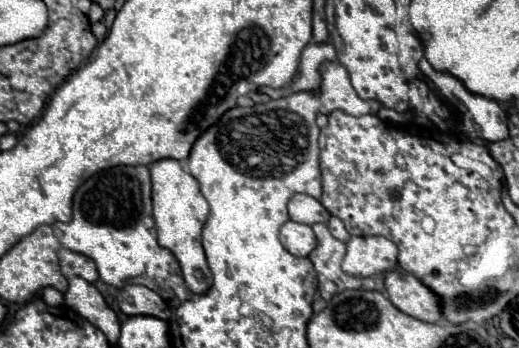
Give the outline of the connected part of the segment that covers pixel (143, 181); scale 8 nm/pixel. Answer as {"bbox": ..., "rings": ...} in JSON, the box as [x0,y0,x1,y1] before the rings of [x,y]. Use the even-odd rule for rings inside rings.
{"bbox":[54,166,192,308],"rings":[[[118,166],[88,178],[74,196],[74,216],[68,224],[54,224],[56,238],[72,252],[96,262],[100,278],[116,288],[128,282],[156,290],[168,306],[176,308],[192,298],[176,256],[156,242],[150,200],[150,172],[146,166]]]}

